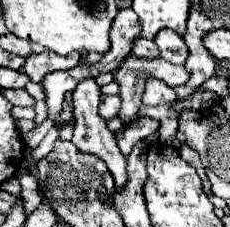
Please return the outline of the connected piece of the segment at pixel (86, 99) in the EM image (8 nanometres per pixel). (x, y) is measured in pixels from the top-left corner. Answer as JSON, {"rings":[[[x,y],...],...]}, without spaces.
{"rings":[[[90,78],[86,82],[80,82],[80,86],[76,86],[74,94],[74,118],[76,118],[76,128],[74,128],[74,138],[72,144],[88,154],[94,154],[98,158],[102,158],[110,170],[110,174],[114,176],[116,186],[122,186],[126,182],[126,158],[122,156],[118,144],[116,144],[116,136],[106,128],[104,118],[100,118],[98,114],[98,104],[100,104],[100,86]]]}

